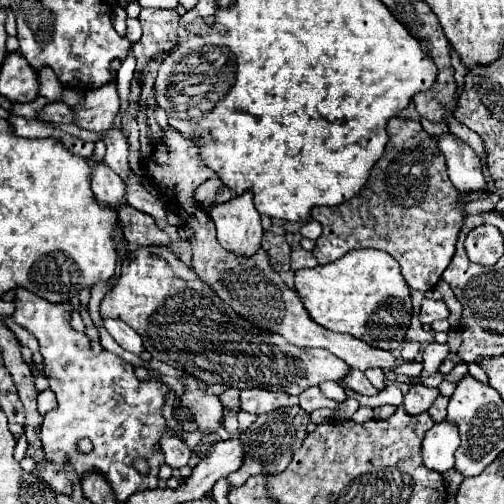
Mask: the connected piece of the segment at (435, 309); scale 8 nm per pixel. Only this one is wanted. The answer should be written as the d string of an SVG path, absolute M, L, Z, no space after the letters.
M424 299L422 301L422 309L420 309L420 323L430 325L438 319L448 319L450 311L446 307L444 301L432 301L432 299Z

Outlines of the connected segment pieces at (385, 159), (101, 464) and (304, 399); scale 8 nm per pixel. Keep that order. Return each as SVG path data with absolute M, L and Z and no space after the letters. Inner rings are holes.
M392 117L386 129L390 135L386 151L380 157L380 161L372 167L372 173L366 185L358 191L358 195L338 207L312 209L310 217L322 225L322 235L318 237L316 249L312 253L320 265L328 265L354 249L364 249L364 247L382 249L396 257L396 261L402 267L402 277L410 289L428 291L436 287L436 283L440 281L444 269L450 265L452 255L456 251L456 239L466 217L462 211L464 203L460 201L464 193L460 193L448 179L442 151L436 149L436 139L422 129L420 121Z
M16 289L16 293L16 313L12 317L18 325L26 327L38 339L40 353L44 357L44 373L50 381L50 389L58 399L56 409L44 415L40 429L44 459L36 463L34 473L60 495L72 495L74 487L74 483L66 477L66 463L74 467L78 479L82 479L82 475L90 471L104 475L116 495L116 501L126 501L132 493L138 491L156 489L158 469L164 465L160 439L164 435L176 435L184 439L180 431L168 427L162 415L170 387L164 385L158 377L138 379L130 363L106 349L102 349L98 355L92 353L90 339L70 327L72 307L68 303L54 305L26 289ZM80 437L90 437L94 445L92 453L84 455L76 451L76 441ZM136 457L148 459L148 475L142 475L132 467L132 461Z
M312 386L306 391L301 393L299 396L299 406L304 409L307 413L319 408L329 408L335 410L339 407L340 403L327 398L318 386Z

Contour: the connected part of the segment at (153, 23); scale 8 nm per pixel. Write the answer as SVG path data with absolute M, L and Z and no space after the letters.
M142 9L140 23L144 29L142 39L132 47L136 57L134 77L144 85L144 67L160 53L168 53L176 45L176 29L180 15L174 9Z

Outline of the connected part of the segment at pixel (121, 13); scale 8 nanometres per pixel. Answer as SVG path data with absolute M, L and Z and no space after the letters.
M116 7L112 11L112 21L114 21L114 29L124 37L126 35L126 11L120 9L120 7Z

